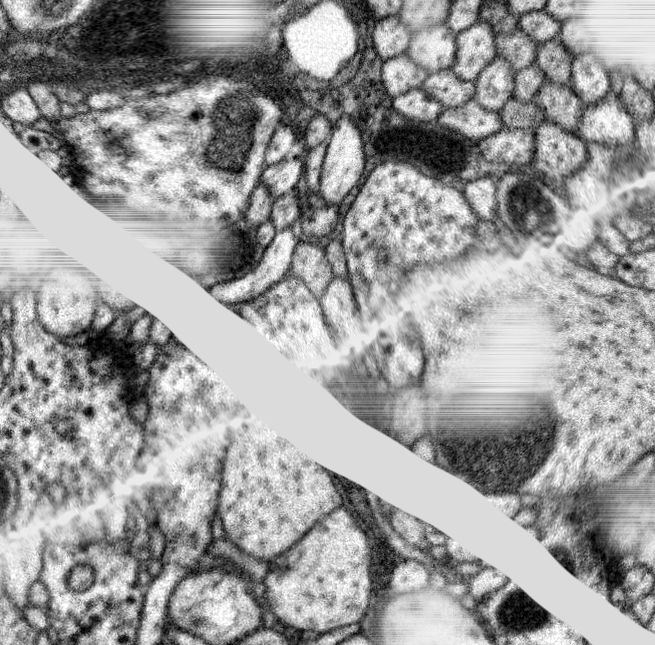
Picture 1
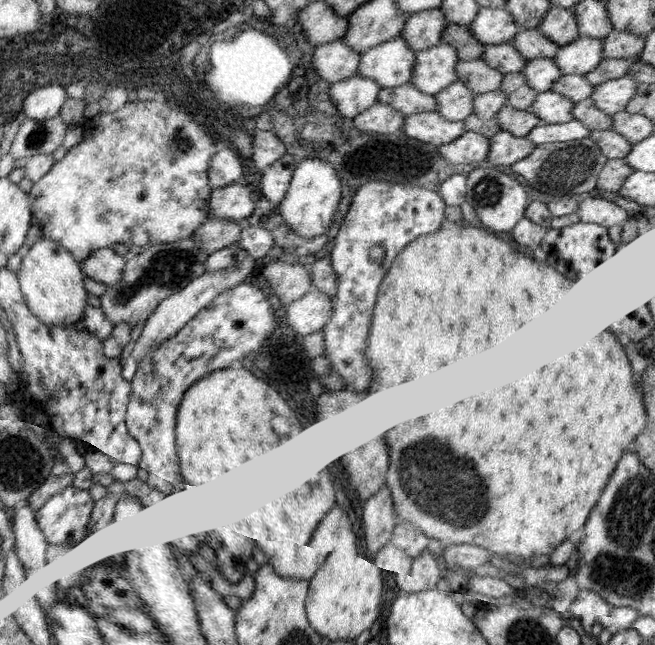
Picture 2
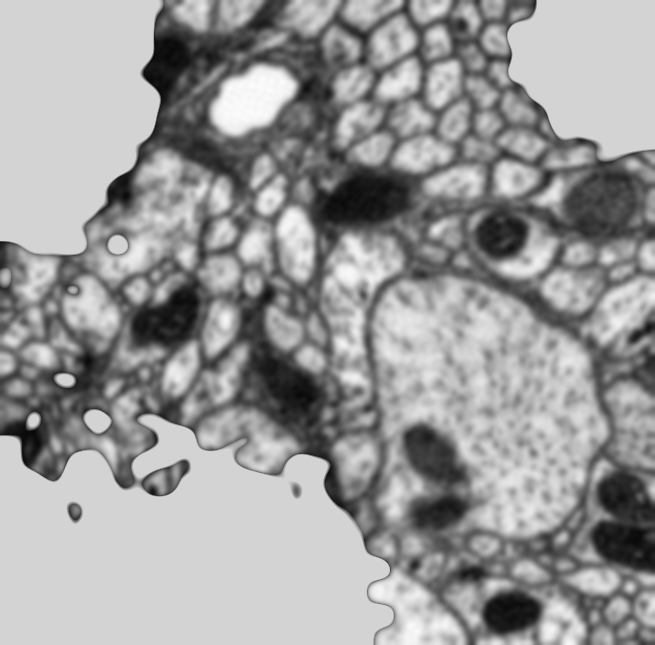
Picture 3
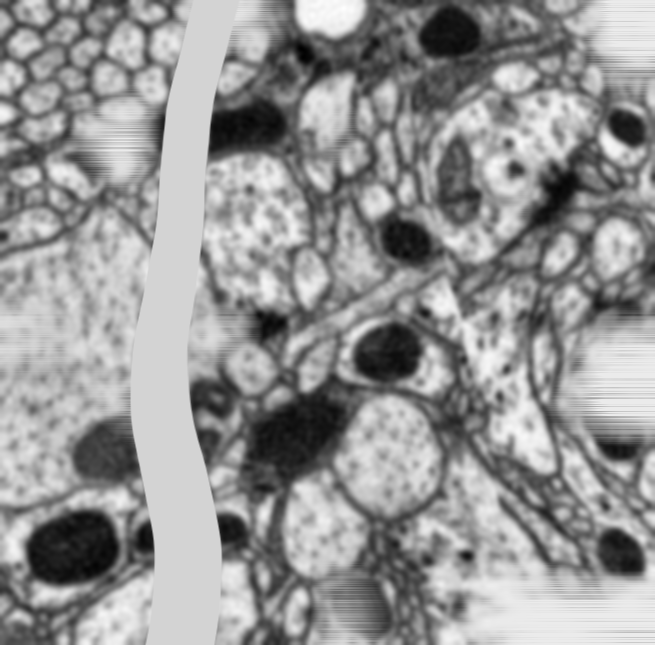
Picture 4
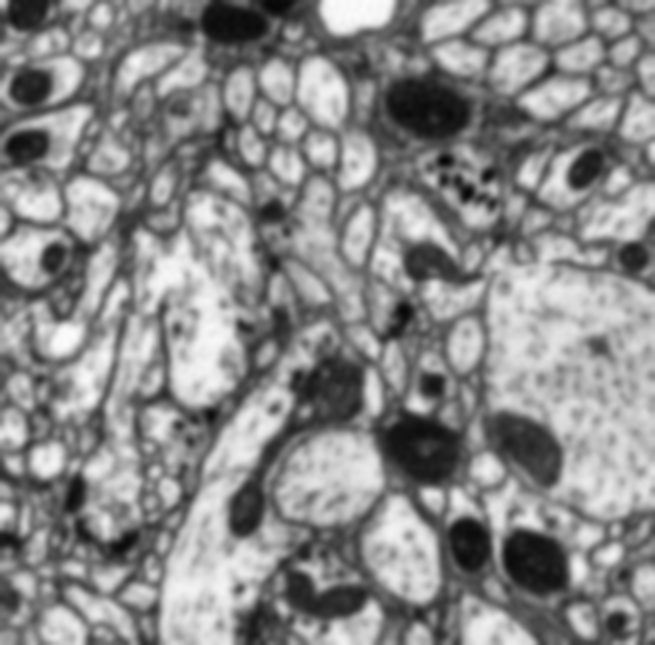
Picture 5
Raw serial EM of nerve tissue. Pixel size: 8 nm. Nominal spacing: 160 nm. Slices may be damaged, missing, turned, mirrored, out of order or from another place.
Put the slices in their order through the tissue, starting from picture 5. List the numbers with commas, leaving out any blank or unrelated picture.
5, 4, 1, 2, 3

